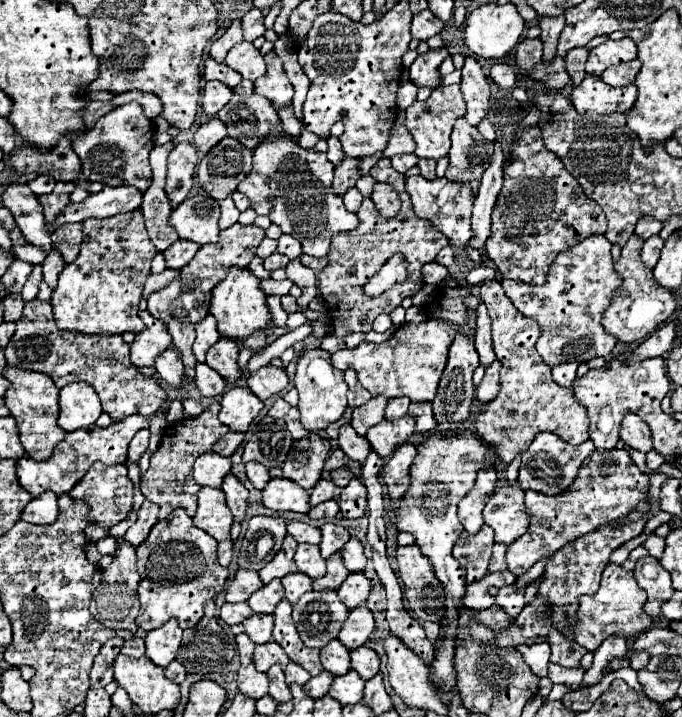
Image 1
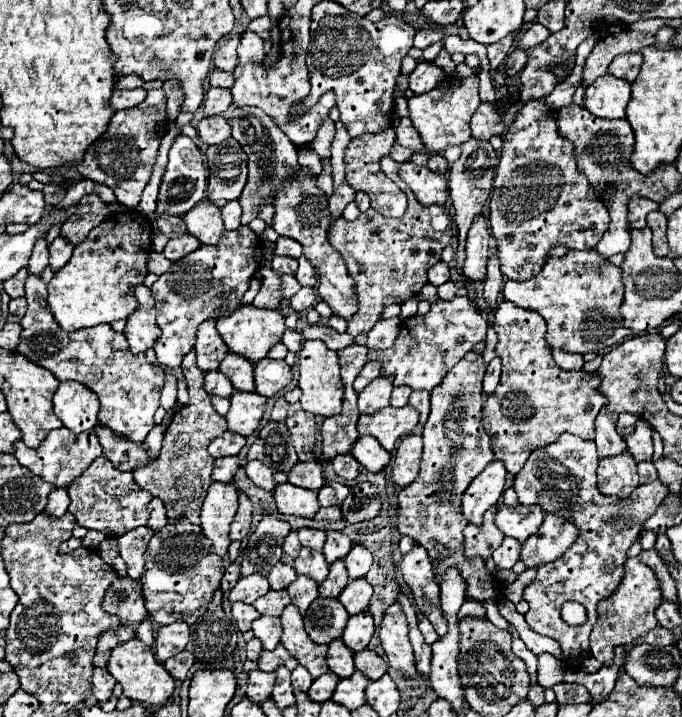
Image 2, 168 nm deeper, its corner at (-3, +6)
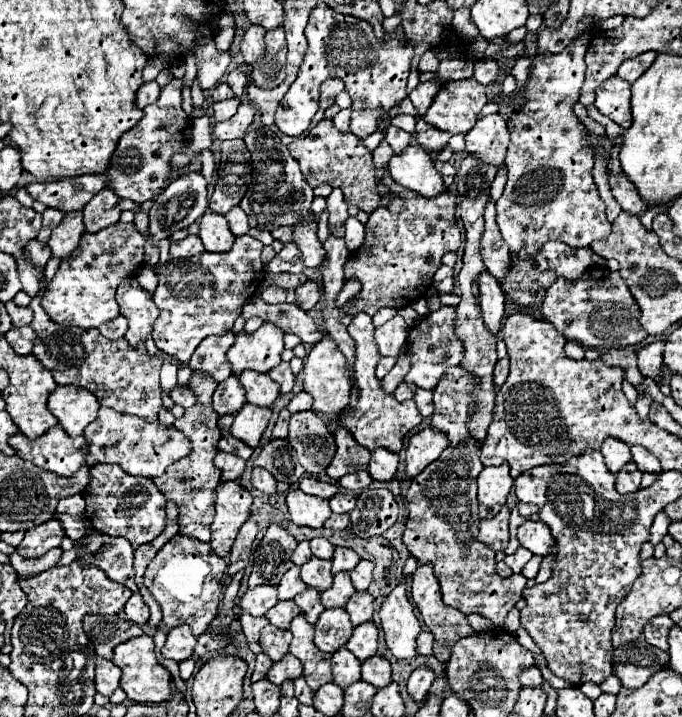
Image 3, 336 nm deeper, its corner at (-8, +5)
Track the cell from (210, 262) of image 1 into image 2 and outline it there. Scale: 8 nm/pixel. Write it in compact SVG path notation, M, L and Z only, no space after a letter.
M239 226L233 232L225 230L217 246L205 246L205 244L201 244L197 252L191 252L185 258L173 262L171 270L167 270L165 274L159 276L159 280L153 284L151 292L153 292L155 308L157 308L157 324L159 324L161 332L163 332L161 338L157 340L157 344L153 346L155 354L157 354L157 362L161 366L179 368L183 356L195 346L195 332L197 332L199 324L205 322L205 320L209 320L209 318L219 318L227 310L233 310L235 306L239 306L243 294L249 288L251 276L261 266L263 256L257 256L257 252L261 250L261 246L263 244L261 244L259 236L249 226Z

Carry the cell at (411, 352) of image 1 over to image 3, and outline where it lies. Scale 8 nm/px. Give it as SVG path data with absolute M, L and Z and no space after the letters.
M440 307L438 311L420 319L420 323L408 335L408 353L412 353L412 367L406 373L404 381L414 383L420 389L434 389L444 371L462 361L462 341L454 335L454 307Z

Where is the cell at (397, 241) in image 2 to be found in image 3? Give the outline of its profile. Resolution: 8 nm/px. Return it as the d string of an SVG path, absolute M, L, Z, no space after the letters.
M388 171L384 173L382 183L406 201L406 209L402 213L370 215L366 223L366 243L362 245L362 251L354 253L354 257L346 265L346 277L354 277L362 283L358 299L346 303L346 313L364 311L368 315L374 315L382 307L400 309L414 303L426 293L422 291L422 287L428 287L432 283L434 271L442 265L442 255L448 251L458 251L460 247L460 229L456 227L454 217L454 195L444 191L434 199L424 199L418 193L400 187Z

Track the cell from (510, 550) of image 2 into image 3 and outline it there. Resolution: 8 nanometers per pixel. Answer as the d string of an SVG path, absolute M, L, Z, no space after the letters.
M520 547L514 555L506 555L506 557L504 557L504 563L512 569L512 573L520 573L522 567L530 561L530 557L532 557L532 553L530 553L530 551L524 551L524 549Z

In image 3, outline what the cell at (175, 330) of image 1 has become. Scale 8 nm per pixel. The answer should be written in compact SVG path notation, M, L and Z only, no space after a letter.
M194 371L192 379L190 379L190 385L192 385L194 393L198 393L198 403L188 407L184 411L184 415L174 421L174 427L192 439L194 449L186 459L176 461L174 465L170 465L164 471L162 477L156 477L152 481L164 493L166 499L174 499L174 503L180 505L180 515L178 515L180 533L208 543L210 541L210 525L212 525L212 519L214 519L216 487L220 485L220 471L218 471L218 467L214 467L214 455L218 453L216 445L218 445L222 435L220 435L220 429L218 429L218 415L210 405L216 381L210 379L210 375L206 375L202 371Z

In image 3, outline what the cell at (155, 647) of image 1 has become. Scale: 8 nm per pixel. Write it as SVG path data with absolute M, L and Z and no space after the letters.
M178 625L174 629L168 631L168 639L166 645L162 647L162 655L166 659L174 659L174 661L184 661L192 655L196 645L196 637L192 635L188 625Z

